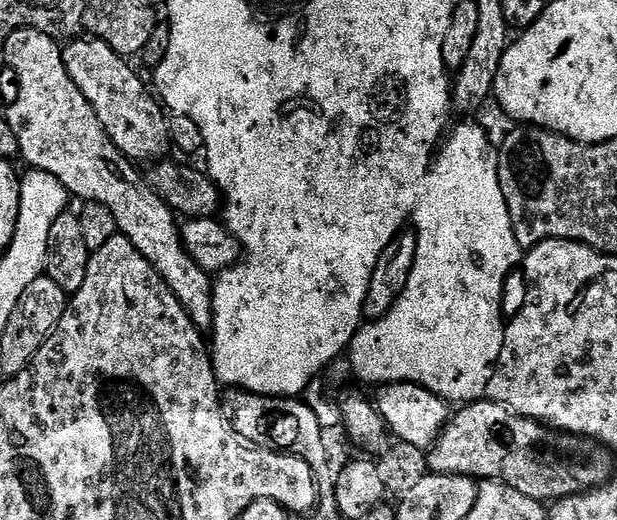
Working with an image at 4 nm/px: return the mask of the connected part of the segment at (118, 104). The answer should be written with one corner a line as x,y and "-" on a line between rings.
73,39
61,50
61,58
79,91
91,103
107,135
130,161
156,163
171,149
167,113
152,92
145,90
141,77
126,58
120,57
106,41

